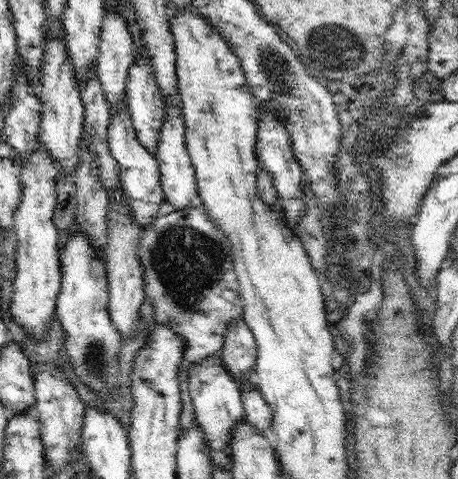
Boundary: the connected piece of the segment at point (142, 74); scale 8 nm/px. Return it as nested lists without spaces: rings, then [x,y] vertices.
[[[139,54],[133,60],[133,64],[129,68],[129,78],[125,84],[125,94],[127,110],[131,114],[131,124],[137,132],[137,138],[147,149],[147,152],[154,154],[157,146],[159,146],[159,130],[161,130],[165,114],[167,114],[167,105],[162,99],[159,84],[155,80],[155,72],[151,68],[151,56],[149,54],[146,57]]]

